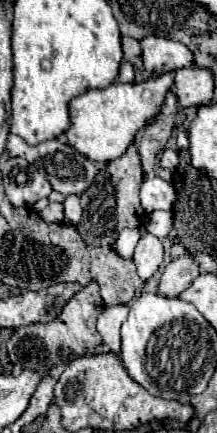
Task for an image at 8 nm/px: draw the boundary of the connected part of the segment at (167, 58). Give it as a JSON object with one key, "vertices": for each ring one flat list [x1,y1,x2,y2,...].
{"vertices":[[146,36,140,44,142,44,144,68,150,74,174,72,194,64,192,52,182,42,160,36]]}

